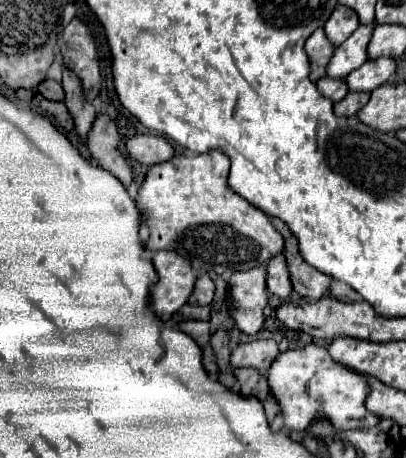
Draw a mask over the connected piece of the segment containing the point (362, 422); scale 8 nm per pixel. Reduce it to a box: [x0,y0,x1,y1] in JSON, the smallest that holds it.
[268,345,378,431]

